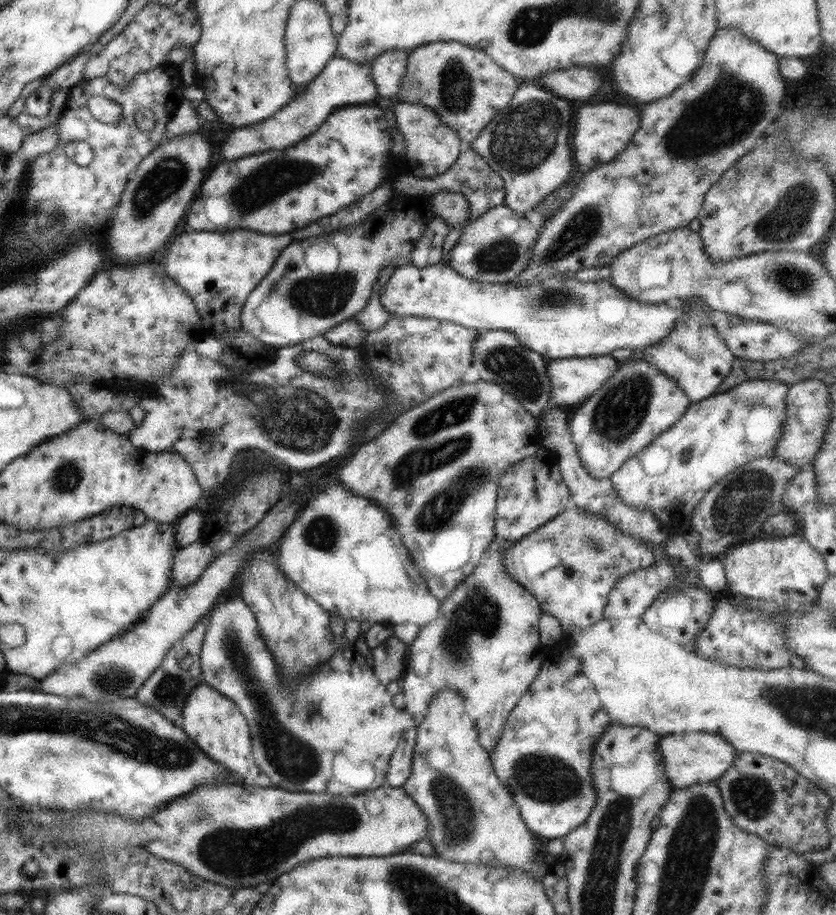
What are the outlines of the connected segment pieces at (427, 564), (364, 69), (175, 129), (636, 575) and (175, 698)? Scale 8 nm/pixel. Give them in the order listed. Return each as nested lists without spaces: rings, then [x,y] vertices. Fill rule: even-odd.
[[[482,379],[474,383],[459,382],[395,417],[376,438],[354,452],[336,472],[336,477],[351,492],[373,500],[391,514],[393,525],[429,591],[442,601],[486,559],[484,555],[497,536],[495,508],[500,475],[524,457],[536,454],[542,446],[534,415],[511,394]],[[452,528],[468,530],[468,542],[462,542],[462,536],[456,536],[456,542],[436,542],[438,534]]]
[[[340,56],[332,57],[318,77],[302,88],[301,92],[282,109],[274,113],[269,119],[255,125],[236,128],[222,145],[218,146],[220,160],[228,162],[243,156],[268,152],[269,150],[284,150],[296,145],[302,139],[312,135],[324,124],[330,113],[336,109],[350,105],[361,105],[368,100],[378,98],[378,91],[372,78],[370,65],[358,65],[352,60]]]
[[[182,100],[166,123],[166,134],[164,134],[163,142],[198,133],[198,130],[202,127],[202,120],[198,117],[197,109],[197,104],[194,105],[188,100]]]
[[[662,558],[647,568],[632,572],[622,577],[616,587],[607,596],[606,607],[604,608],[603,619],[630,620],[634,617],[642,617],[642,614],[652,605],[654,599],[666,589],[670,589],[676,582],[676,568],[678,563],[670,558]]]
[[[200,619],[195,624],[195,628],[166,653],[161,665],[134,696],[143,706],[151,706],[154,710],[159,710],[170,722],[175,723],[181,716],[189,693],[203,684],[200,653],[207,627],[206,622],[206,619]]]

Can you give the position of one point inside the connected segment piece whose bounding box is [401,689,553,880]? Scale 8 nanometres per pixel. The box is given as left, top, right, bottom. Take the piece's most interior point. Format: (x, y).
(473, 819)

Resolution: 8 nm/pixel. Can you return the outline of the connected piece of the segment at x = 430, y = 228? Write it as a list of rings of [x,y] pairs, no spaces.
[[[437,215],[432,217],[426,225],[425,232],[415,242],[411,252],[411,264],[417,267],[429,267],[440,263],[449,229],[445,218]]]

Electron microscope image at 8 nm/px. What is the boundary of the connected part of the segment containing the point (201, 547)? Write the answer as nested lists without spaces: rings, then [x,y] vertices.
[[[199,539],[190,546],[178,547],[172,564],[172,582],[178,586],[194,584],[215,558],[212,547]]]

